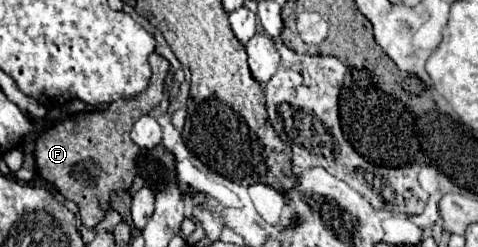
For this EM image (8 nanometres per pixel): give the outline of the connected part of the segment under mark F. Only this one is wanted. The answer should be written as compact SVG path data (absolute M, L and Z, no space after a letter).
M150 55L154 75L144 93L136 97L114 101L106 111L84 111L72 119L56 123L44 131L36 143L36 165L40 175L56 185L56 189L80 209L80 219L86 227L96 227L110 209L110 193L116 189L130 189L136 169L134 161L140 147L130 139L132 123L150 113L162 99L164 77L168 73L168 61L160 55Z

